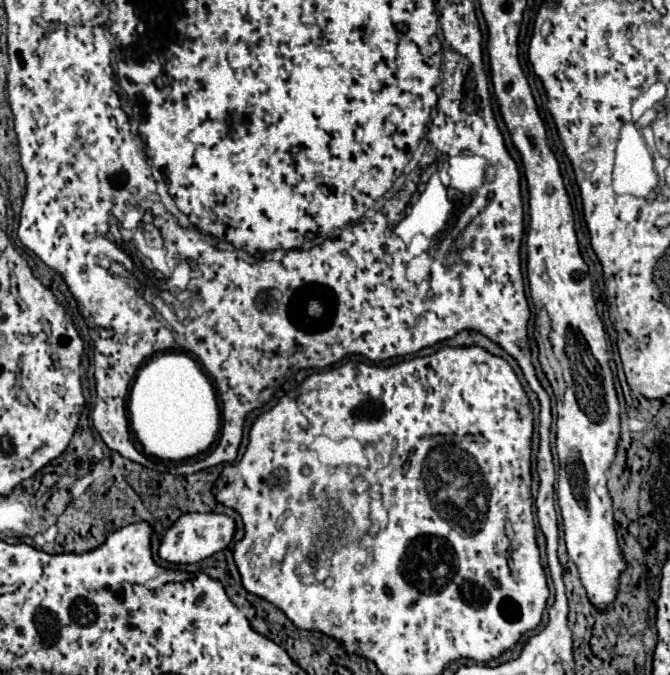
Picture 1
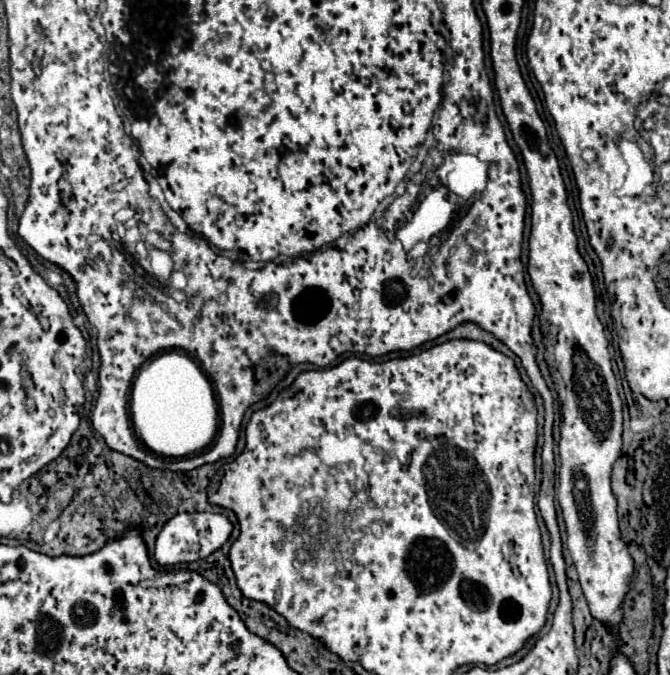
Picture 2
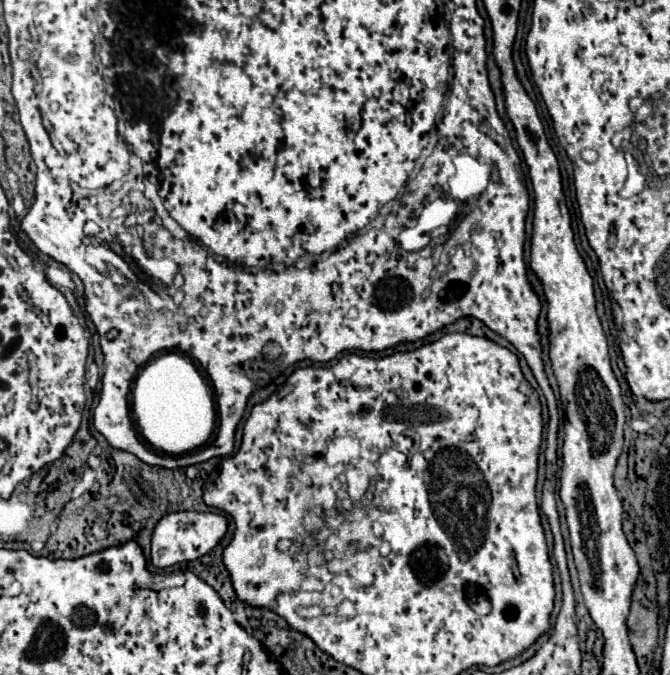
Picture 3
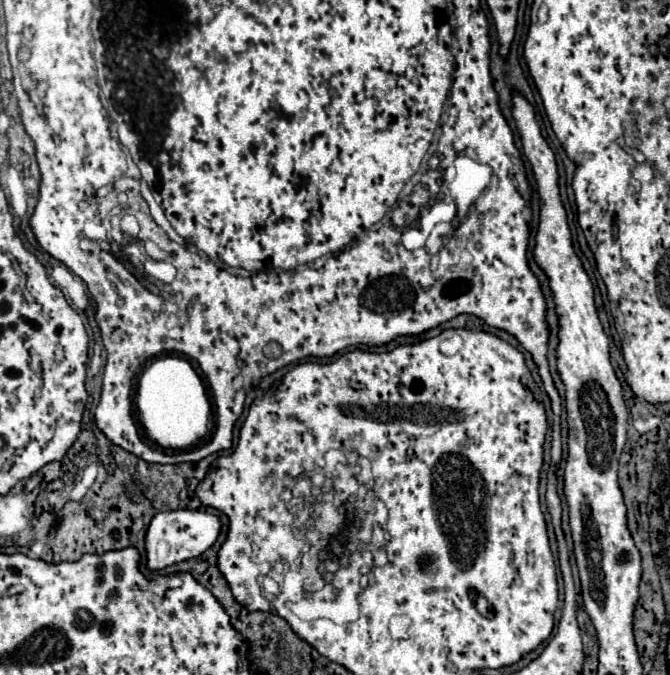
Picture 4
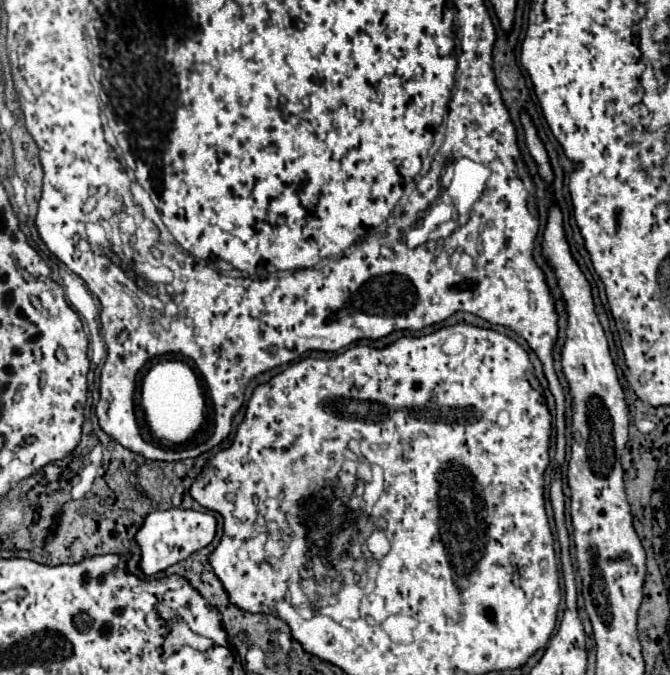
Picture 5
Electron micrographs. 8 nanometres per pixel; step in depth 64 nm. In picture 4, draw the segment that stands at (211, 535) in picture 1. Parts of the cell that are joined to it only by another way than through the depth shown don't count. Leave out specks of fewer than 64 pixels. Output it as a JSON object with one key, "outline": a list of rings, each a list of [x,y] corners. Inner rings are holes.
{"outline":[[[170,510],[170,512],[158,512],[146,532],[146,568],[150,572],[168,568],[176,562],[196,558],[196,554],[202,554],[208,550],[220,534],[220,520],[218,516],[206,511],[198,510]]]}

